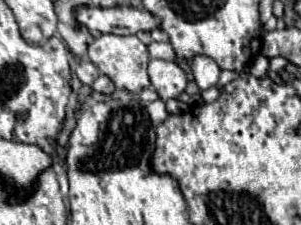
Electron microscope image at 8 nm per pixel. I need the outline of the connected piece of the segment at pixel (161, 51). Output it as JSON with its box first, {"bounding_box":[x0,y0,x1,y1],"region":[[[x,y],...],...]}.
{"bounding_box":[147,41,175,61],"region":[[[153,41],[147,49],[149,49],[149,57],[151,57],[151,59],[169,59],[169,61],[171,61],[171,59],[175,57],[173,47],[171,47],[169,43],[155,43],[155,41]]]}

